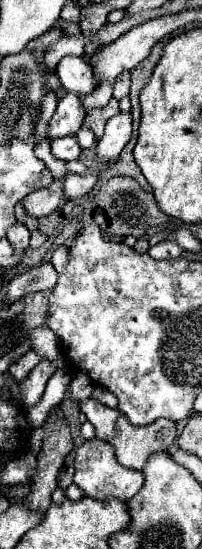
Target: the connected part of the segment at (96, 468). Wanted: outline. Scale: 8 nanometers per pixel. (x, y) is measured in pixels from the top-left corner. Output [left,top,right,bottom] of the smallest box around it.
[74,438,144,500]

